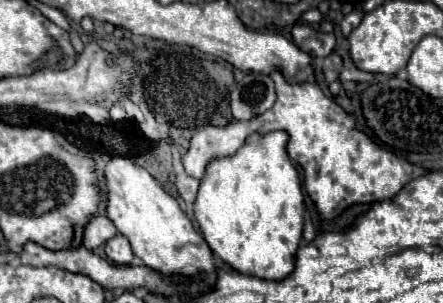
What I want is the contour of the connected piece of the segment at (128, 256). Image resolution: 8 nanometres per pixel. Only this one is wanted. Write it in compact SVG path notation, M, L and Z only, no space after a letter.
M122 234L114 236L112 240L108 240L106 246L104 246L104 250L106 250L106 256L108 256L110 262L114 262L118 266L132 264L134 254L132 254L132 248L130 248L130 242Z

